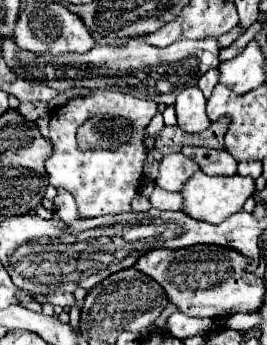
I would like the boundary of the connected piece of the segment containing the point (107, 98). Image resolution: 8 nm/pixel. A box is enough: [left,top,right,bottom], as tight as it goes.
[46,90,158,218]

